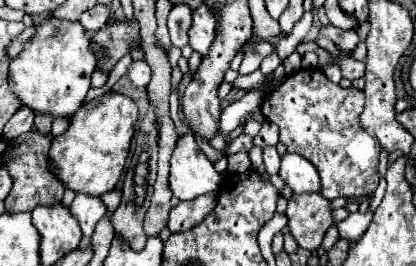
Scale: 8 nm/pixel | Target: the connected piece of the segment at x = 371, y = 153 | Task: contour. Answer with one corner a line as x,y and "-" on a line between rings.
298,70
286,80
276,86
272,92
268,92
264,98
266,104
262,104
262,114
266,120
278,124
280,128
280,142
286,144
288,152
296,152
310,160
320,176
320,194
328,200
334,200
338,196
346,198
360,198
374,194
378,186
378,154
380,144
376,144
376,138
372,138
362,126
360,126
360,112
364,108
364,94
354,88
340,88
338,84
332,84
322,70

